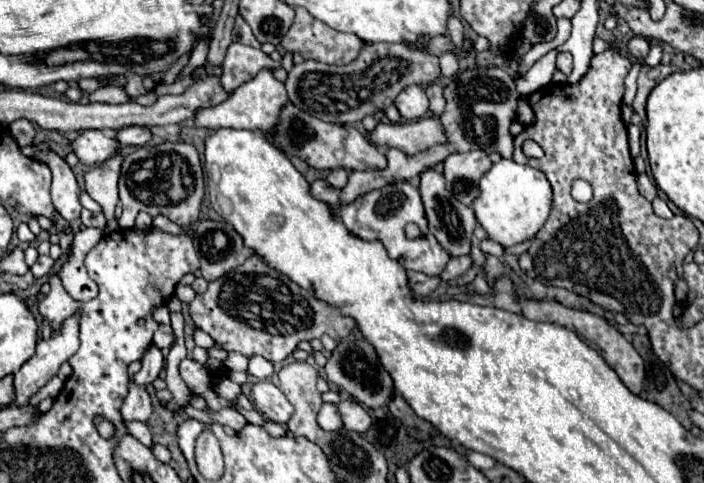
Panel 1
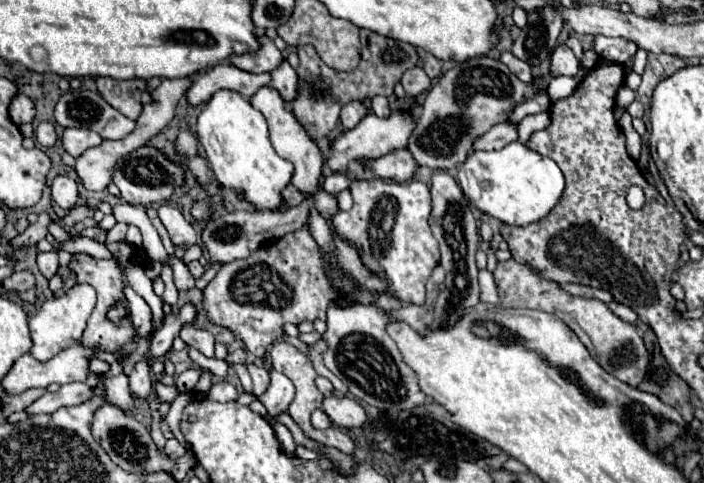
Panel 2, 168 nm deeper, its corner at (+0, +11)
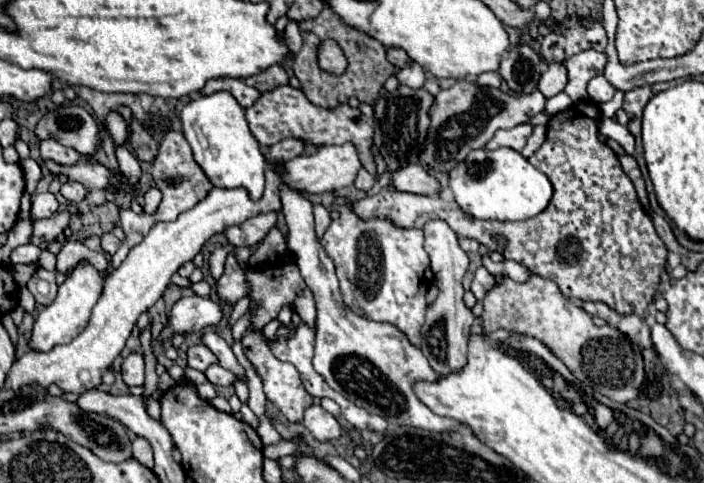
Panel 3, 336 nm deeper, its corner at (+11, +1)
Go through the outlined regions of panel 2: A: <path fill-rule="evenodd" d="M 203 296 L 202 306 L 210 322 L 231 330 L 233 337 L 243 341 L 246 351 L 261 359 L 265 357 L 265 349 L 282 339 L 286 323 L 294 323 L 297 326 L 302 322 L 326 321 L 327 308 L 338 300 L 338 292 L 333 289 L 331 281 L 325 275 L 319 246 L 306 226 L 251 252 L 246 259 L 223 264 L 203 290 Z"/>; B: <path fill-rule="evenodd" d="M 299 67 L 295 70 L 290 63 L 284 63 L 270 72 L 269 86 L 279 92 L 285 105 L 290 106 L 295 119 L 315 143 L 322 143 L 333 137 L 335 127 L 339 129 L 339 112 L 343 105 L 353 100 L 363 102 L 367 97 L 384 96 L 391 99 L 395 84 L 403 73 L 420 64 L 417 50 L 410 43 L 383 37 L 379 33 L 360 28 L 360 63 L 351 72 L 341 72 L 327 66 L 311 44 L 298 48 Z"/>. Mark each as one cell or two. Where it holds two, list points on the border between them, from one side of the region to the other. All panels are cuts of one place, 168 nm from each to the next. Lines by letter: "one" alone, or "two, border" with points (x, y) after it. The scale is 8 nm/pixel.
A: one
B: two, border (296, 70), (295, 72), (299, 79), (297, 95), (290, 105)

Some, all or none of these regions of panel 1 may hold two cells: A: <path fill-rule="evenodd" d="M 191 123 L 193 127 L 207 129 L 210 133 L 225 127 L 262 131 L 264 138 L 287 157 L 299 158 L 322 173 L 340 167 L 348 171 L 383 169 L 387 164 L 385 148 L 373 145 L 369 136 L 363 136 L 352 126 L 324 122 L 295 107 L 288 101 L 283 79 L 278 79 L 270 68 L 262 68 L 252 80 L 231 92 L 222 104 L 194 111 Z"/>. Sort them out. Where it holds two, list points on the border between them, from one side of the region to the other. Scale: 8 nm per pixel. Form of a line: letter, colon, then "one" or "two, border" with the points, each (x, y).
A: two, border (288, 101), (280, 108), (277, 122), (274, 126), (263, 134)

